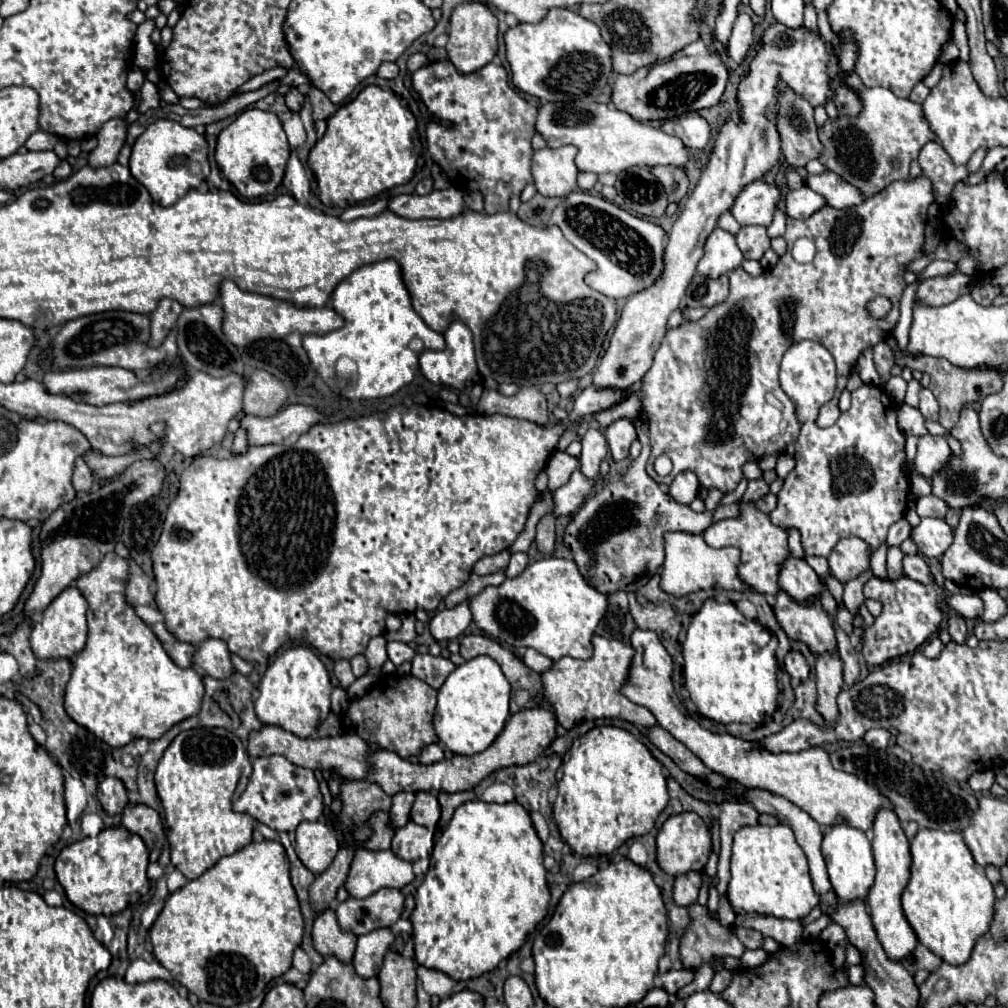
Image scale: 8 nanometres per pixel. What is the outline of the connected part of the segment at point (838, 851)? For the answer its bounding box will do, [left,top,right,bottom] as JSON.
[822,822,876,902]

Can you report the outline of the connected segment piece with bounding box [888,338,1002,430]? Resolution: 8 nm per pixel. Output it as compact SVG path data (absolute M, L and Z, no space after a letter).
M888 338L888 344L890 348L896 352L896 364L898 366L908 366L912 370L920 370L920 372L930 372L932 380L930 380L930 390L934 392L938 404L940 404L940 418L938 422L950 430L956 422L958 422L958 414L964 406L978 406L988 394L996 394L1000 392L1000 386L1002 386L1002 378L996 370L964 370L964 368L958 368L958 366L952 366L948 360L944 358L934 358L934 356L922 356L922 358L916 358L912 360L910 356L900 356L900 350L898 350L898 344L894 338Z

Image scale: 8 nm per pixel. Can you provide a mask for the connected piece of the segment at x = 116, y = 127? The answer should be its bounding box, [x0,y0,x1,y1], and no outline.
[90,118,128,168]

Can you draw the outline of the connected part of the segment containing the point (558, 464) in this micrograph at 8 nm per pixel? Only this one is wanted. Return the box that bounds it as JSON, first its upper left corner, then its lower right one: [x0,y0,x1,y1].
[546,450,579,488]

